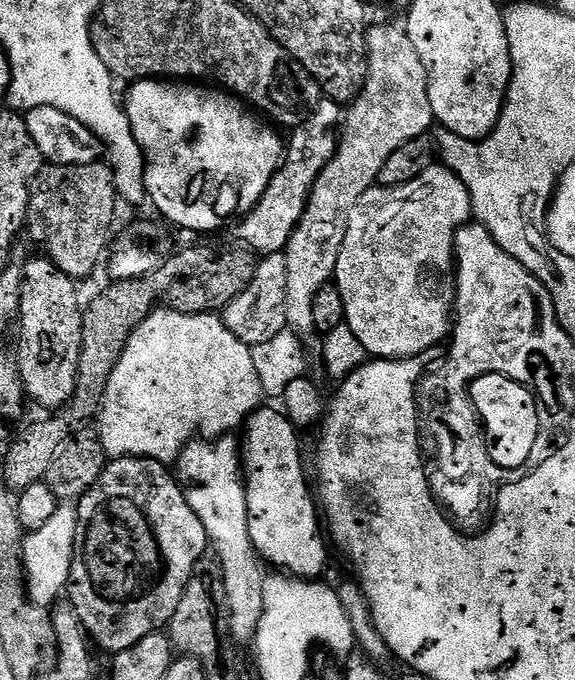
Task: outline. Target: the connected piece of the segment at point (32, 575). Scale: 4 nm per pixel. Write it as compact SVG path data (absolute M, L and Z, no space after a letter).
M60 506L41 529L37 532L29 532L24 537L26 587L29 598L37 608L51 609L57 603L55 600L65 595L70 570L74 567L74 557L78 552L77 523L77 509L72 506Z

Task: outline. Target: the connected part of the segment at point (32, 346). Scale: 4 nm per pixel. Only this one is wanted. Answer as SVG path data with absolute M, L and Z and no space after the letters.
M40 254L37 257L37 260L29 259L24 265L18 315L18 367L27 399L47 410L59 410L72 401L80 373L84 308L76 293L77 281L62 274L62 270L58 270L58 266L54 266L47 256Z

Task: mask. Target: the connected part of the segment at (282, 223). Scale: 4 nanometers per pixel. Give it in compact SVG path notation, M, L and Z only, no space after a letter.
M332 102L327 106L316 108L308 121L291 133L292 141L287 141L280 168L274 174L274 178L270 178L270 186L266 186L260 201L235 225L236 236L240 239L237 241L249 252L257 253L261 257L283 252L294 230L300 225L314 182L334 158L340 139L341 105Z

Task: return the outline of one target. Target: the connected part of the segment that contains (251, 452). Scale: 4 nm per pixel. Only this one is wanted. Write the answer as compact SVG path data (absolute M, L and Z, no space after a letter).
M279 407L277 408L257 408L242 428L242 472L246 477L250 538L261 557L276 567L273 569L292 578L320 578L323 577L320 575L328 564L329 545L322 531L322 520L318 515L318 504L314 499L313 489L312 492L308 489L308 480L304 477L304 464L300 461L300 440L296 437L297 425L293 424Z

